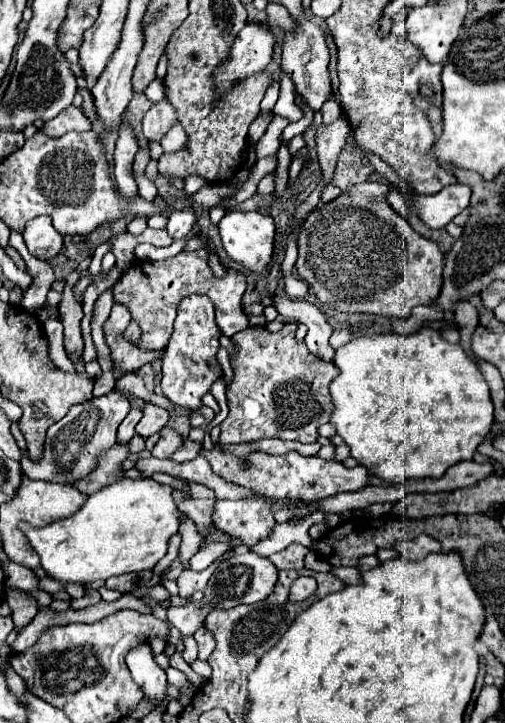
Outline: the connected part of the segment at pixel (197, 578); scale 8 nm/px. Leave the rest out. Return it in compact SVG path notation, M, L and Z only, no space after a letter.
M212 563L212 565L210 565L206 571L202 571L202 573L184 569L182 575L180 575L178 581L176 581L176 583L178 583L178 589L180 589L180 597L188 599L188 597L192 597L194 591L204 591L206 585L208 585L208 579L212 577L212 573L214 573L216 567L218 567L218 565Z

